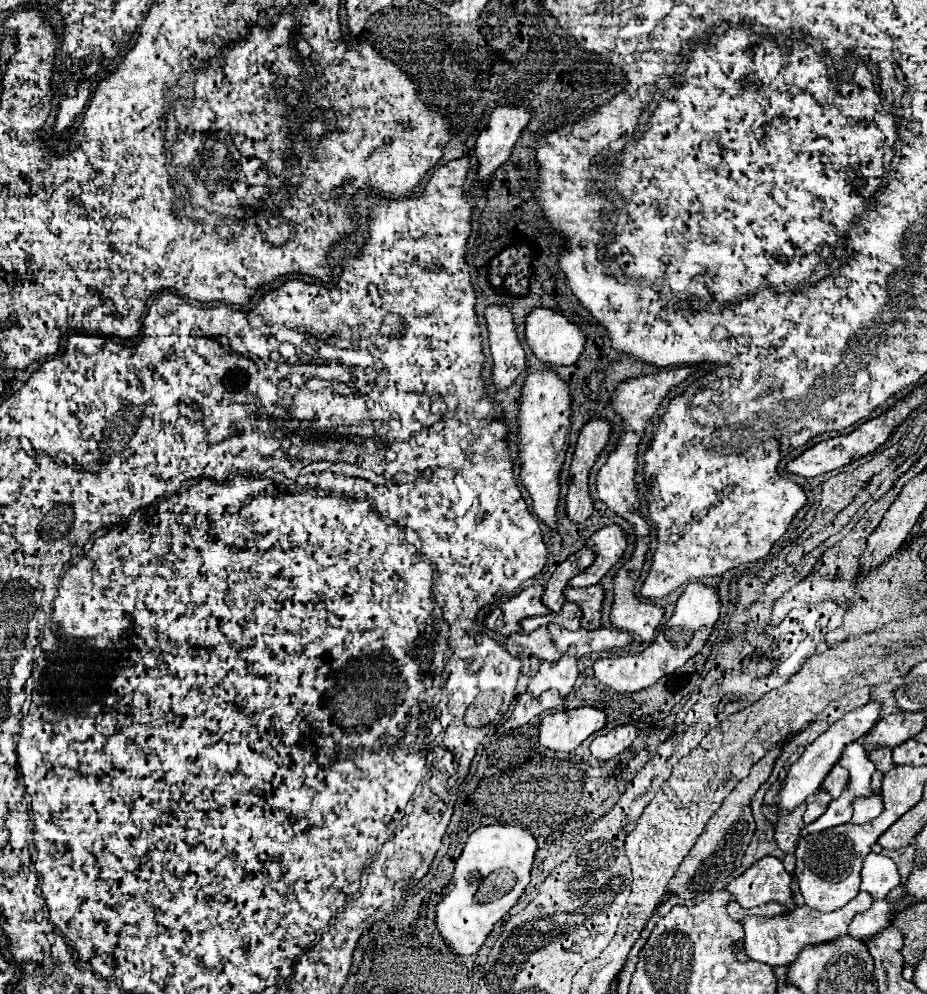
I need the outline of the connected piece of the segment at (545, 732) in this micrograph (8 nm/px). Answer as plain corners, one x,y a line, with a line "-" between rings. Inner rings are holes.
592,706
564,710
544,716
540,724
540,744
550,750
576,750
588,736
606,726
606,714

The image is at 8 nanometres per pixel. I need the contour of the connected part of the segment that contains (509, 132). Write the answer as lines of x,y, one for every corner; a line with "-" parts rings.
526,104
498,106
492,112
488,126
480,132
476,142
480,180
488,180
490,174
508,160
516,140
520,138
530,118
532,114

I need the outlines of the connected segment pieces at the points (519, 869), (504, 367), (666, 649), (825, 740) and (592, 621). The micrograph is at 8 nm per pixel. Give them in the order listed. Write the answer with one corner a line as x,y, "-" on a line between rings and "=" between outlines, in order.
482,826
474,830
456,860
456,870
450,880
450,890
436,908
436,926
456,952
472,956
480,950
494,924
516,906
518,898
530,882
530,870
536,858
538,842
526,828
516,826
=
506,306
486,308
488,340
494,358
494,384
498,390
508,388
526,366
526,352
520,344
516,324
=
688,584
680,600
676,602
674,616
660,628
656,640
632,658
600,658
594,662
594,674
600,682
608,684
616,692
638,692
652,686
658,678
676,672
690,658
694,658
706,644
720,614
720,596
706,584
=
870,700
868,704
844,714
838,722
834,722
822,736
818,736
810,746
806,746
804,754
790,766
788,770
788,776
780,788
780,800
778,800
778,806
780,808
786,808
786,810
792,810
796,808
800,802
804,802
808,796
816,794
822,780
826,778
826,774
834,768
834,764
838,764
840,760
840,754
844,752
846,744
850,742
856,742
860,736
868,734
874,724
880,720
880,708
882,708
882,702
874,702
=
600,584
588,586
588,588
572,588
568,586
564,590
566,598
570,602
580,604
582,608
582,628
594,630
602,626
602,602
604,602
604,588

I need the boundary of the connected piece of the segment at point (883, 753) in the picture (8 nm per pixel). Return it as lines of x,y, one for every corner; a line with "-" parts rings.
876,748
876,750
868,752
868,758
874,762
878,772
888,772
888,770
896,768
896,764
892,760
892,748

